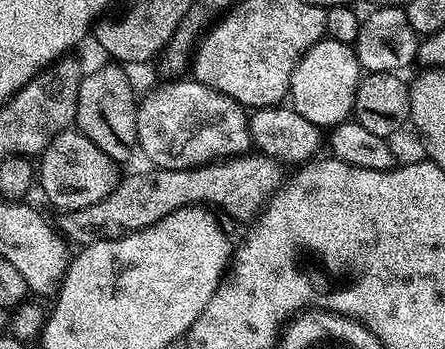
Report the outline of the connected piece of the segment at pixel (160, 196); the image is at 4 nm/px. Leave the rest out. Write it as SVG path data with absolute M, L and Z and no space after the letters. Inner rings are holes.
M247 153L188 169L149 170L138 171L127 179L125 176L115 191L108 193L104 201L96 201L96 205L61 212L56 219L58 230L71 244L85 245L136 233L148 225L156 225L156 221L168 217L168 213L176 213L181 207L214 203L224 207L236 222L250 225L284 179L280 164L261 153Z

